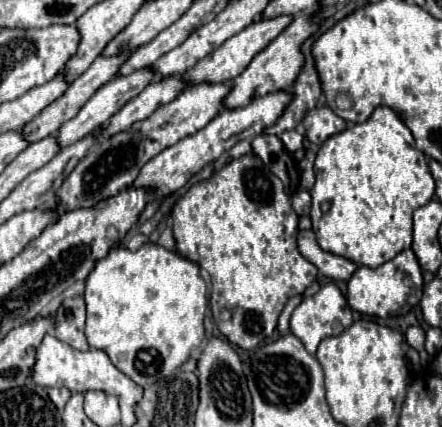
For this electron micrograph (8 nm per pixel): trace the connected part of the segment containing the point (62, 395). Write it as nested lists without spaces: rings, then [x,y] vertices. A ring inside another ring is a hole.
[[[49,388],[49,398],[51,398],[51,402],[53,402],[59,410],[63,410],[63,406],[65,406],[67,400],[69,400],[69,396],[71,396],[71,392],[69,392],[67,388]]]

